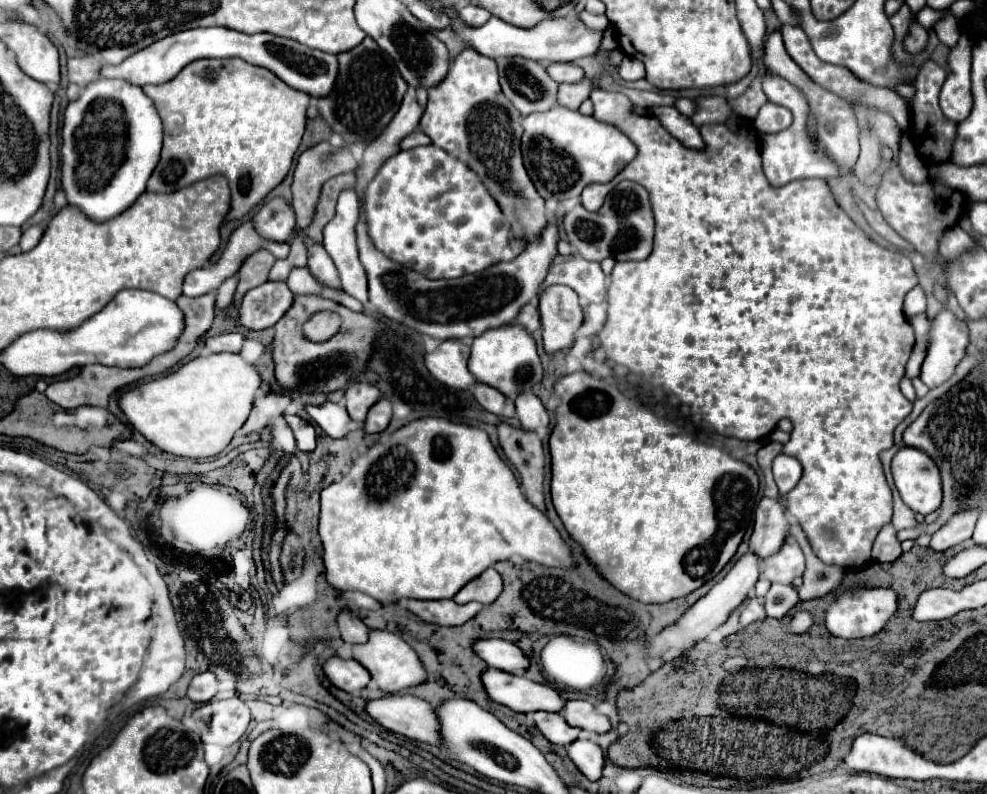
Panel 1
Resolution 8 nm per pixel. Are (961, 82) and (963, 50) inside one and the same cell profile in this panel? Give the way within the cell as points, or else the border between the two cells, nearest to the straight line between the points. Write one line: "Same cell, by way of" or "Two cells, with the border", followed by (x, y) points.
Same cell, by way of (962, 66)

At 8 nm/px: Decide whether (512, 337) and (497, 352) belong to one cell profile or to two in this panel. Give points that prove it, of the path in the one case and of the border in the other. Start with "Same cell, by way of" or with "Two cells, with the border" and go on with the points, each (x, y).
Same cell, by way of (506, 350)

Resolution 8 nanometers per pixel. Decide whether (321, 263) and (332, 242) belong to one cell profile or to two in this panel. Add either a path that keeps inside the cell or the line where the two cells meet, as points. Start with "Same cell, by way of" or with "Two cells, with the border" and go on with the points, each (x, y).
Two cells, with the border (322, 243), (323, 248), (325, 248), (327, 254), (329, 254), (331, 260), (333, 260), (335, 266), (337, 267), (341, 279), (342, 289)

